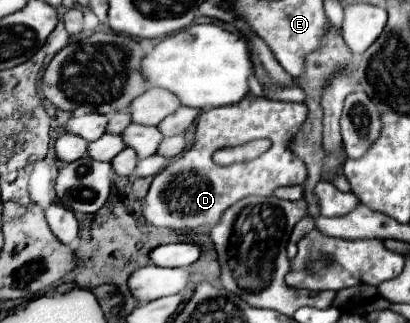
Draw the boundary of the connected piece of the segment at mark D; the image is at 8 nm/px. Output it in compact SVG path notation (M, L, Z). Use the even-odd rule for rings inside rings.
M247 95L243 97L243 101L235 103L235 105L225 105L225 107L215 107L209 111L203 111L197 119L195 125L195 139L193 145L183 151L175 163L169 161L165 169L161 169L151 187L149 193L145 197L145 207L143 207L143 217L147 223L155 225L155 227L167 227L167 229L177 229L177 231L195 231L199 227L213 227L221 221L223 213L235 205L237 201L249 197L249 195L271 195L273 189L283 187L283 185L301 185L307 177L307 169L303 165L303 161L299 161L293 153L287 151L287 143L291 141L291 137L299 131L301 123L307 117L307 107L303 103L287 103L287 101L273 101L267 97L257 97L257 95ZM255 139L269 139L273 145L259 155L253 161L245 161L245 163L233 163L227 167L217 165L211 155L217 149L229 147L229 145L245 145L249 141Z

